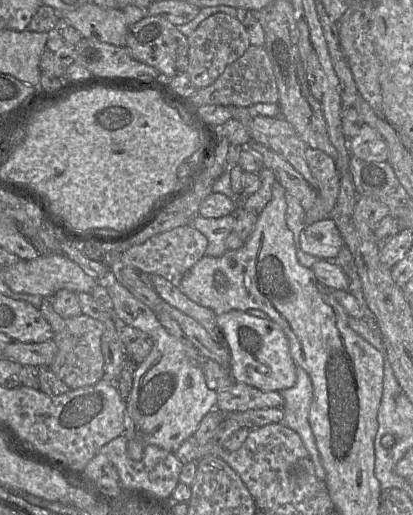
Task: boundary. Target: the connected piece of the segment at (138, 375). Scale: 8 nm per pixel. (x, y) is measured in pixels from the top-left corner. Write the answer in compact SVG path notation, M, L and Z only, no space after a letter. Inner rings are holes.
M106 279L105 286L112 298L118 322L143 331L153 340L151 352L137 365L132 390L126 402L121 435L127 438L128 455L138 461L148 445L175 452L184 440L195 433L203 417L217 404L217 391L208 388L205 381L203 357L194 345L184 344L169 334L157 315L119 282Z

